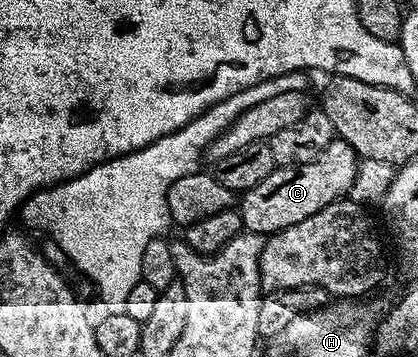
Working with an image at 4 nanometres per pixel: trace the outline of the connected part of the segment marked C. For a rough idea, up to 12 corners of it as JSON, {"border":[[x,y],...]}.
{"border":[[332,137],[304,166],[280,166],[237,202],[270,236],[346,199],[361,161]]}

